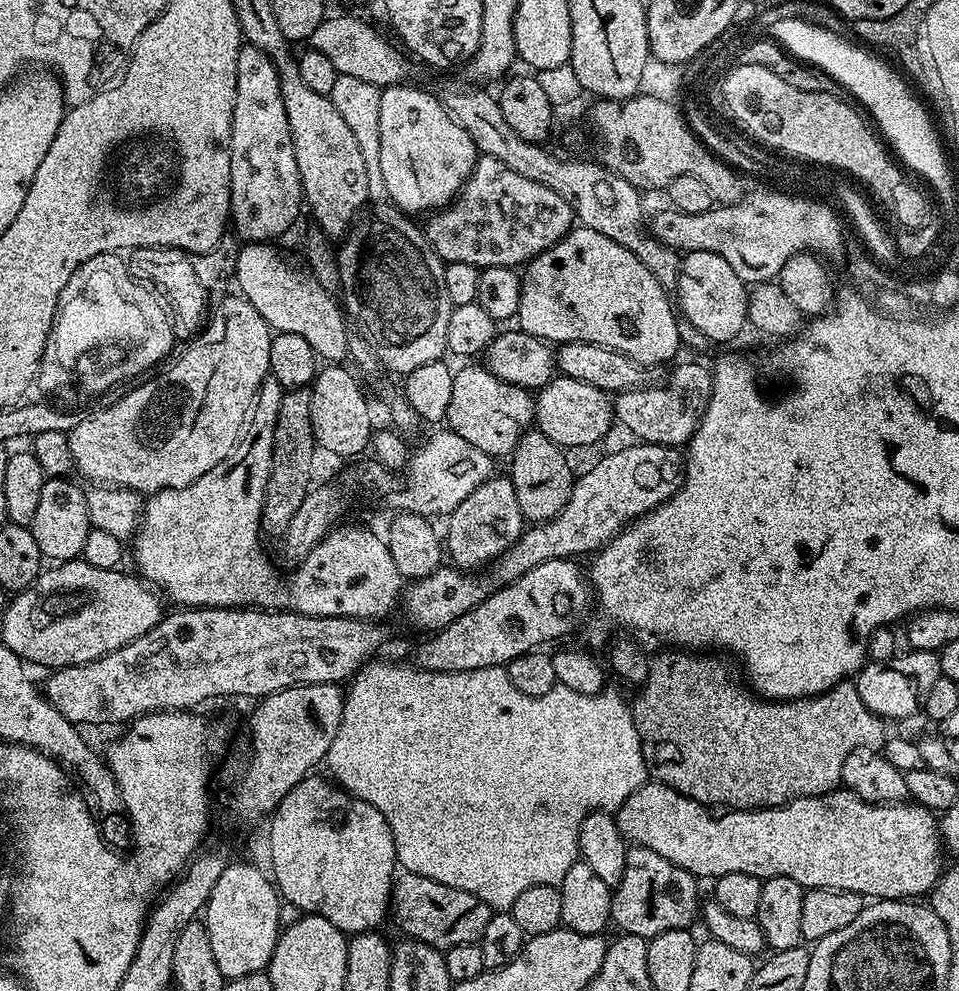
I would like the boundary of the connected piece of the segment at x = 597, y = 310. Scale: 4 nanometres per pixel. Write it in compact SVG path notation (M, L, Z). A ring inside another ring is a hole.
M573 227L556 245L527 262L520 285L522 298L518 313L519 331L529 332L539 340L556 346L570 342L594 342L649 366L664 364L672 359L675 361L676 351L682 348L679 336L681 321L669 293L658 282L658 278L654 278L654 274L650 274L650 270L638 262L633 252L606 238L606 234L598 234L598 230Z

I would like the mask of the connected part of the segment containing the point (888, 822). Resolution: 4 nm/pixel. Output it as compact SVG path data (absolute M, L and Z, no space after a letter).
M649 779L641 788L634 790L626 802L617 808L614 815L616 825L620 833L624 835L625 841L629 845L646 850L654 850L654 854L662 854L666 862L674 862L682 870L686 870L691 876L703 878L715 878L725 876L726 874L750 874L757 876L762 882L781 876L782 878L794 878L804 889L810 888L837 888L843 892L856 892L859 896L865 898L875 898L876 900L908 900L909 898L920 898L923 894L931 893L936 881L942 875L942 863L940 864L940 852L942 853L942 837L938 827L937 817L929 808L923 808L920 804L908 802L893 802L890 804L871 804L862 798L858 798L854 793L847 790L833 790L822 794L821 796L807 796L791 800L789 804L782 805L781 808L754 808L751 810L728 810L723 814L725 816L711 816L709 809L700 804L697 800L686 798L678 790L660 783L658 780Z

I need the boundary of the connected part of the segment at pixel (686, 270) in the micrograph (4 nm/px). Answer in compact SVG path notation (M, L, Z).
M692 250L687 254L680 261L680 276L674 289L683 319L695 326L708 342L734 339L748 324L749 285L744 285L732 260L713 252Z

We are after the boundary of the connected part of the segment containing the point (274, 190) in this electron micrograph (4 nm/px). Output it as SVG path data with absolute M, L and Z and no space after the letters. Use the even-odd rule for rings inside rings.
M241 43L234 94L234 118L230 122L230 224L244 242L272 242L302 212L298 162L290 138L290 126L282 106L282 90L272 60L258 46Z

